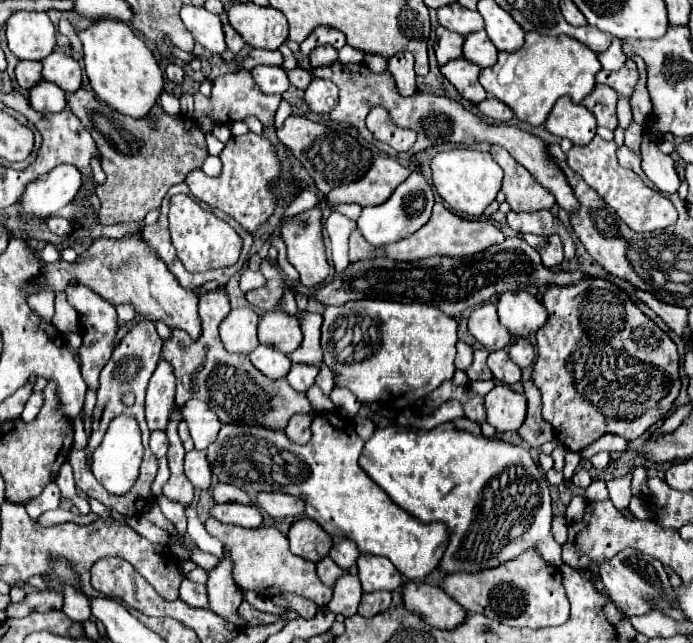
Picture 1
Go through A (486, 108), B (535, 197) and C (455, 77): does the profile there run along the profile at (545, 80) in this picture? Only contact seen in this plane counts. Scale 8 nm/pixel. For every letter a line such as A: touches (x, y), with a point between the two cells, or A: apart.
A: touches (503, 103)
B: apart
C: touches (481, 84)

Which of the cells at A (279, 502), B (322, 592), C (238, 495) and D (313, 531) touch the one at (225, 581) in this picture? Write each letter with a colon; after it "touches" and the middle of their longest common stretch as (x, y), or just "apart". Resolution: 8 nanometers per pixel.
A: apart
B: touches (232, 567)
C: apart
D: apart

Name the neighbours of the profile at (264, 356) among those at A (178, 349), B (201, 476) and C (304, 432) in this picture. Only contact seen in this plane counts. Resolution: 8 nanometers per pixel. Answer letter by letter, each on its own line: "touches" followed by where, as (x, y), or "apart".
A: touches (261, 372)
B: apart
C: apart

